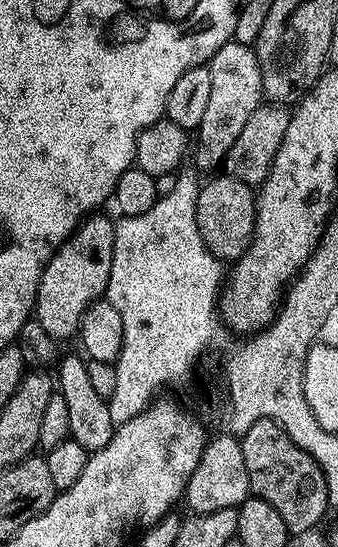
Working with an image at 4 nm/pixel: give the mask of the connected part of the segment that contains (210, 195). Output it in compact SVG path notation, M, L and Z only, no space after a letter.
M216 174L209 180L212 181L200 188L196 199L198 234L206 250L210 250L210 254L214 254L217 260L235 262L252 240L252 227L256 225L257 193L253 185L227 174Z

